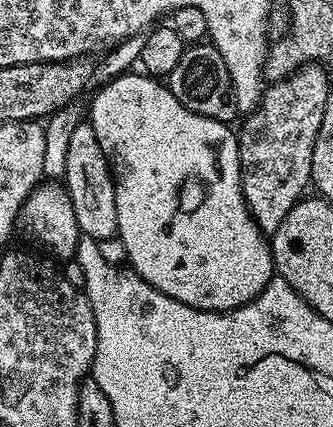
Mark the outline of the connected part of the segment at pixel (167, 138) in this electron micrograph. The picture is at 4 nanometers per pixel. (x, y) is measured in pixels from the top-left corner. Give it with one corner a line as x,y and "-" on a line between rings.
127,73
117,76
116,79
110,80
109,83
99,88
95,92
96,97
92,101
92,109
90,105
90,122
94,127
94,137
98,137
98,145
102,145
102,149
108,158
108,165
112,169
112,180
116,182
116,204
118,205
118,238
122,241
122,245
126,245
126,253
128,254
127,262
133,271
136,271
141,278
145,279
156,290
160,290
166,297
172,297
175,301
180,301
182,305
190,305
194,309
202,309
203,311
233,311
242,305
246,305
250,301
254,301
266,289
268,283
273,282
274,268
272,265
272,248
269,240
263,231
260,230
258,224
252,220
252,215
248,211
248,206
244,200
242,193
242,185
240,184
240,140
235,130
227,123
219,123
210,117
202,117
198,113
194,113
190,109
186,109
178,101
178,97
174,97
172,90
167,87
159,78
153,77
147,73

